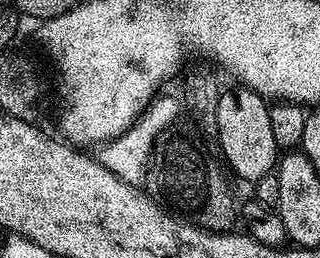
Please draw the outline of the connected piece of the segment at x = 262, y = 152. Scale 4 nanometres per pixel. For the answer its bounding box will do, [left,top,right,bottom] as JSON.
[217,86,281,182]

